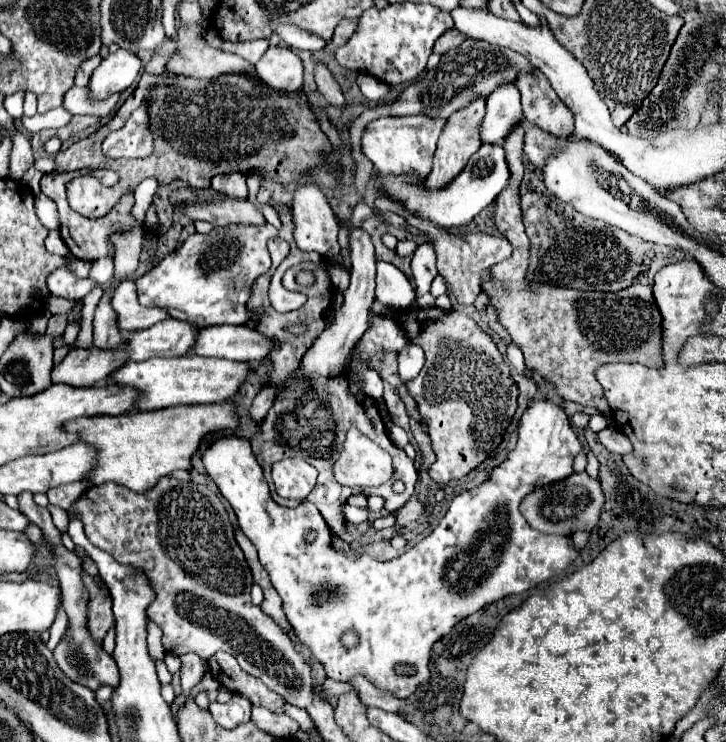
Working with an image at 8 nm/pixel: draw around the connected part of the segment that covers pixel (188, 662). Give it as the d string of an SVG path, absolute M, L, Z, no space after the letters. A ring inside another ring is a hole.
M195 654L181 656L181 688L183 688L183 696L187 696L193 690L193 686L199 684L203 674L205 674L203 662Z

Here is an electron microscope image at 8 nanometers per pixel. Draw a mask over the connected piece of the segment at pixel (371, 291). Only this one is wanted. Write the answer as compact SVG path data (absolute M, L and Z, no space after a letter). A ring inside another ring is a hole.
M355 228L351 232L351 252L353 252L353 270L351 270L351 284L347 290L343 290L343 306L335 312L335 320L331 326L323 330L323 334L315 340L315 344L305 352L305 358L301 362L303 374L321 374L321 376L339 376L345 370L347 356L351 354L357 340L363 336L363 332L369 328L369 312L371 304L375 300L375 250L371 244L371 238L365 230Z

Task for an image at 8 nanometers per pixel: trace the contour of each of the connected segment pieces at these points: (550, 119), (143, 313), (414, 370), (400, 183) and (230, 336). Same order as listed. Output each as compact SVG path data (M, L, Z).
M535 70L535 76L521 74L517 80L517 88L523 100L523 112L527 122L537 124L549 134L561 138L575 130L573 114L549 86L545 74Z
M123 280L111 298L111 306L117 314L117 326L119 330L143 330L151 328L153 324L161 322L167 318L167 312L161 308L145 308L139 304L137 294L135 294L135 284L133 280Z
M412 342L407 345L407 354L398 354L398 372L402 382L411 380L419 374L425 363L425 354L421 347Z
M483 144L467 162L465 170L445 188L441 190L425 190L425 186L413 176L393 178L387 174L377 176L377 188L399 200L409 212L433 220L443 228L461 228L467 226L485 206L489 206L499 192L509 182L509 166L505 160L505 150L499 144Z
M211 326L199 330L193 352L227 360L263 360L271 350L271 340L251 326Z

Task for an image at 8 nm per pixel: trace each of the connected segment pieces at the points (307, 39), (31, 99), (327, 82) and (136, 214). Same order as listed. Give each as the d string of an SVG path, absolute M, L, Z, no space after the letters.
M273 22L271 24L273 30L281 36L283 44L287 46L293 46L293 48L299 48L299 50L323 50L325 48L325 40L315 36L315 34L309 34L293 24L281 24L281 22Z
M25 92L23 111L25 116L34 116L37 113L37 96L33 92Z
M323 62L317 64L317 68L315 68L315 80L317 80L319 92L327 98L327 102L329 102L331 106L337 106L337 108L345 108L345 106L347 106L347 102L345 102L345 98L343 98L343 94L341 94L339 84L335 82L335 78L331 76L329 68L327 68Z
M147 178L145 182L141 182L141 184L135 188L133 218L137 218L137 220L143 220L143 218L145 218L145 212L147 212L149 204L153 202L155 190L157 190L157 182L155 182L155 180L149 180L149 178Z

